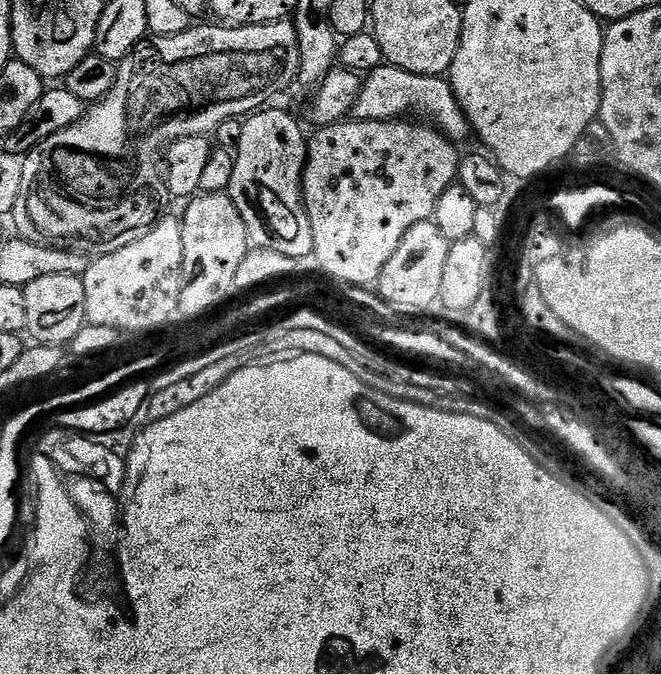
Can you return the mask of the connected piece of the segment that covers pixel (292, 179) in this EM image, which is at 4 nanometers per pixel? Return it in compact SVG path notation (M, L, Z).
M265 107L243 121L242 138L234 151L234 178L227 194L254 233L255 247L276 250L304 262L316 250L314 230L304 205L304 163L308 161L309 137L304 136L290 113L276 107Z

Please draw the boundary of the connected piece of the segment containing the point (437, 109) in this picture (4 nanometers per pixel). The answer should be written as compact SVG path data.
M383 63L363 77L360 93L354 102L350 116L354 120L398 120L407 112L421 112L429 125L435 126L453 142L461 142L470 136L470 125L451 83L444 76L410 74L390 63Z

